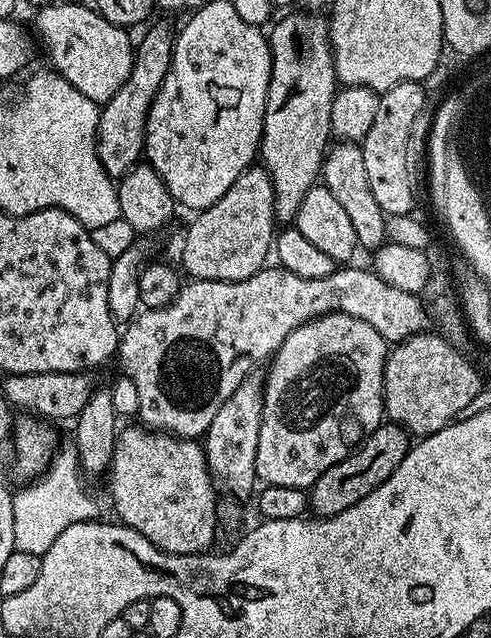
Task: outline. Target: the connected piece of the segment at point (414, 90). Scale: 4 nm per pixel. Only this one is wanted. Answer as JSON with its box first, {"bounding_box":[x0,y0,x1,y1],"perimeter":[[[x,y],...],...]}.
{"bounding_box":[359,83,433,216],"perimeter":[[[400,83],[391,89],[380,92],[381,100],[379,101],[379,110],[375,113],[375,122],[371,124],[371,129],[367,131],[367,137],[361,140],[359,146],[363,153],[363,166],[367,169],[367,185],[371,185],[371,195],[375,197],[375,201],[379,201],[382,211],[386,216],[391,215],[408,215],[414,210],[413,202],[417,199],[417,178],[422,178],[423,164],[427,159],[427,144],[429,142],[429,129],[433,125],[433,111],[431,110],[431,103],[429,107],[429,95],[424,91],[424,86],[421,83]]]}

